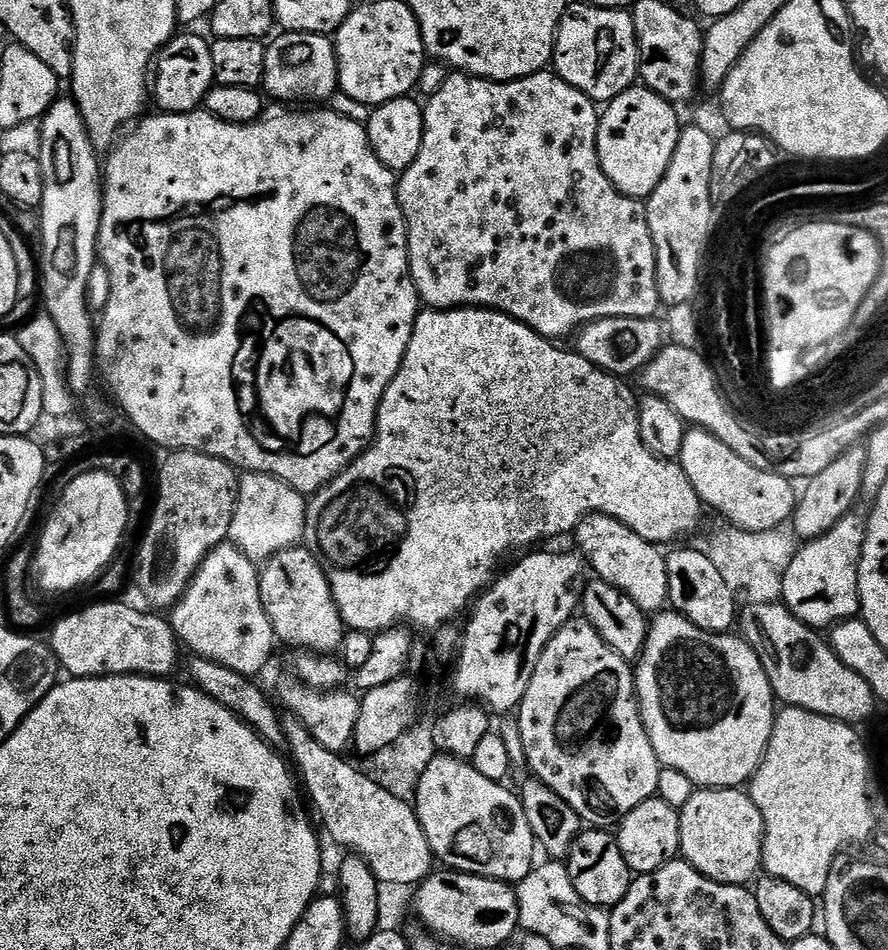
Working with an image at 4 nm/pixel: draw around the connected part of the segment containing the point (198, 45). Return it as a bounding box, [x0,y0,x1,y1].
[150,35,213,113]

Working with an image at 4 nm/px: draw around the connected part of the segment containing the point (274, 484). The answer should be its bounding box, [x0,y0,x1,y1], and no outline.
[227,472,306,553]

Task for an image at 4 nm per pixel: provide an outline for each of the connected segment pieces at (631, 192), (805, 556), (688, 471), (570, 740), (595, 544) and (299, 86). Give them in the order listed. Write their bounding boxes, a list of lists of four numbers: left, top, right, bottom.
[[596,86,678,198],[778,514,865,630],[678,427,793,532],[516,618,661,830],[574,514,668,614],[262,31,338,102]]

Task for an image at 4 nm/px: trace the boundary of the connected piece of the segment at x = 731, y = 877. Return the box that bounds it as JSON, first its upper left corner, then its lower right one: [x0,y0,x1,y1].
[678,788,764,886]

